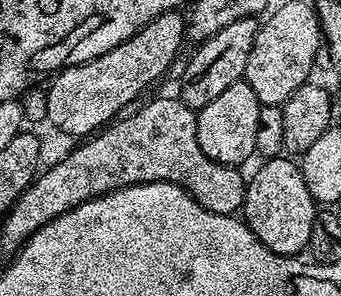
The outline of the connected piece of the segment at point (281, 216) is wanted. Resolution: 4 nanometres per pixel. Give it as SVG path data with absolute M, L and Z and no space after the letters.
M280 156L268 158L262 165L247 182L241 217L265 248L278 254L298 255L308 249L309 232L313 232L313 220L317 213L315 197L305 184L298 161Z

